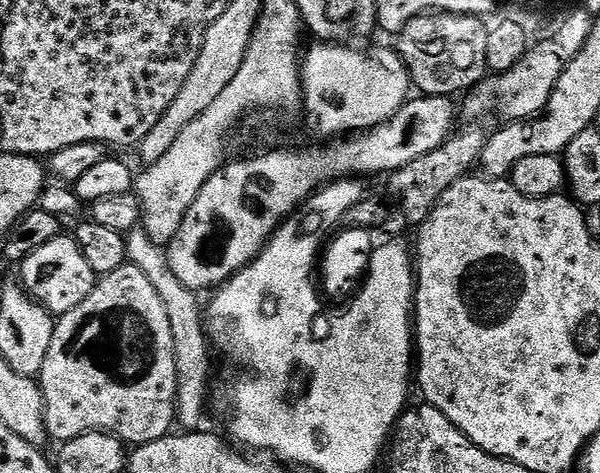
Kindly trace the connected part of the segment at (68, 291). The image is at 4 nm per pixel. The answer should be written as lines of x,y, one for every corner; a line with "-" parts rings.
63,235
52,239
52,243
44,243
32,255
25,257
20,263
22,277
20,284
33,301
43,305
55,318
64,316
68,311
80,307
88,295
92,295
96,284
96,275
92,267
88,267
88,259
80,255
80,247
73,236

